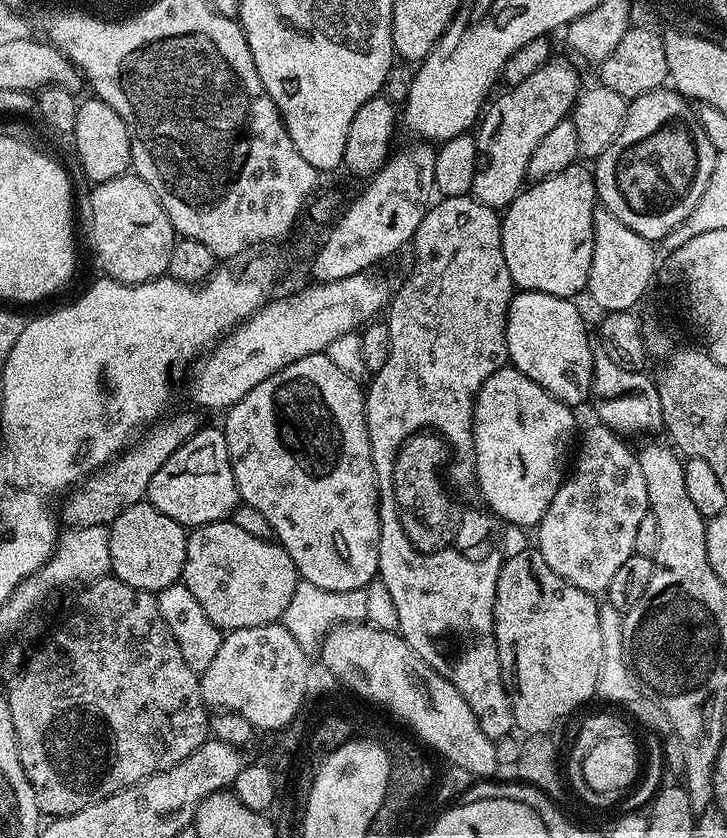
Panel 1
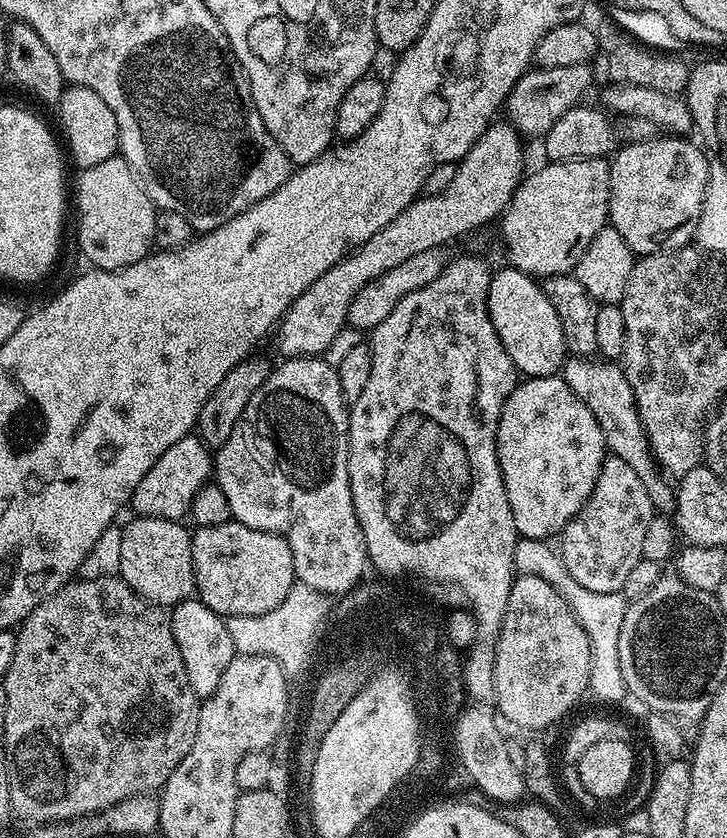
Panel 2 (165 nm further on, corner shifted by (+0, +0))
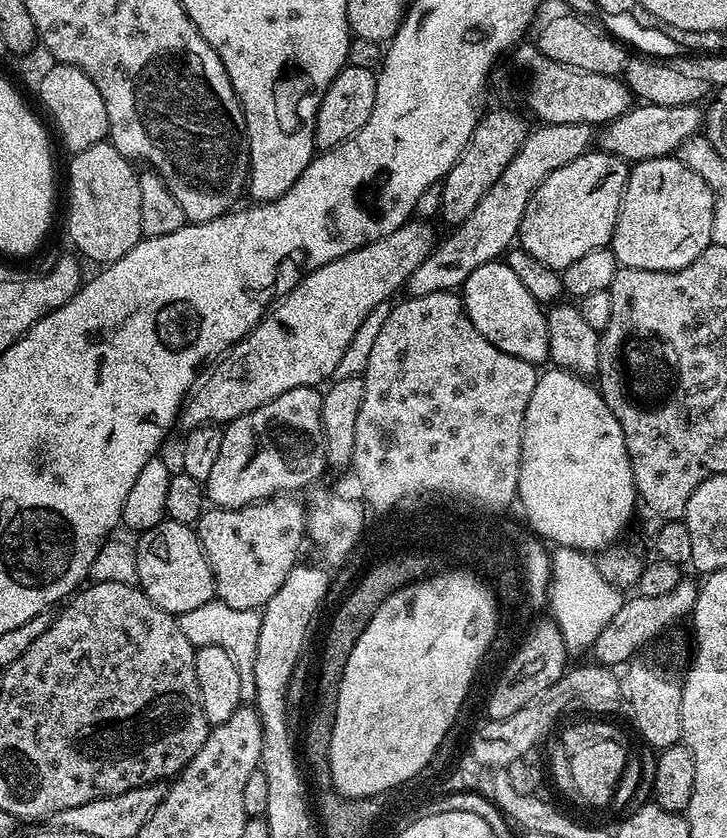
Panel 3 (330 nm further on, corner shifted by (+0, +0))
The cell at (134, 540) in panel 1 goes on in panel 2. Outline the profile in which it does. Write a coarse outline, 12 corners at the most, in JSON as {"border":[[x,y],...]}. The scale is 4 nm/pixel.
{"border":[[136,516],[120,579],[151,604],[196,590],[192,532]]}

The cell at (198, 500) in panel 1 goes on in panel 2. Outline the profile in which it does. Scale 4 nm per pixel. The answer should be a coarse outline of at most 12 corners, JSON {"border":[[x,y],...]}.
{"border":[[183,436],[132,490],[136,516],[183,521],[214,456]]}

